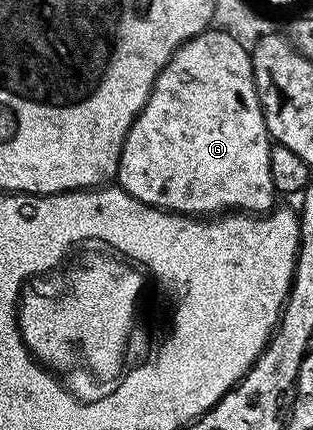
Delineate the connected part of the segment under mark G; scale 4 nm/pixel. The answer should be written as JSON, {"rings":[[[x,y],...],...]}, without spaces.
{"rings":[[[212,27],[184,42],[170,60],[164,65],[164,70],[156,76],[152,93],[142,111],[134,119],[130,131],[124,140],[120,166],[115,175],[119,188],[125,189],[130,196],[138,199],[143,205],[152,205],[155,209],[164,209],[168,213],[185,215],[220,215],[225,211],[243,211],[249,215],[263,215],[273,208],[272,200],[278,197],[274,183],[270,179],[270,151],[272,145],[268,128],[264,122],[264,112],[260,106],[260,96],[256,90],[256,72],[252,70],[252,53],[249,46],[234,33],[221,31]]]}

